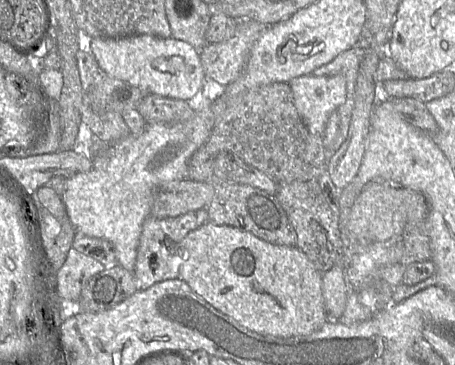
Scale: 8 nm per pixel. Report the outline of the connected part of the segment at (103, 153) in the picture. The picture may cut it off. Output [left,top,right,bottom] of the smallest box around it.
[62,116,213,272]

